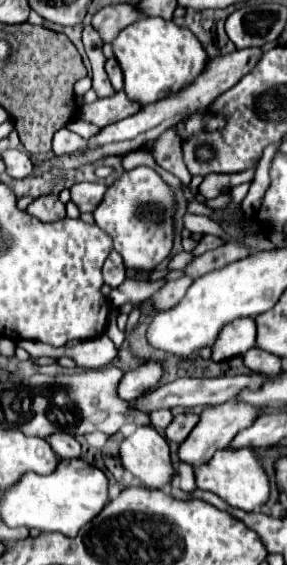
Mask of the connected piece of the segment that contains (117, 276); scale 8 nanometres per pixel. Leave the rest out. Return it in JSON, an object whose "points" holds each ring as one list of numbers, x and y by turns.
{"points":[[111,250,111,254,105,260,103,278,105,278,105,284,109,284,111,288,117,288,125,280,125,264,115,250]]}

